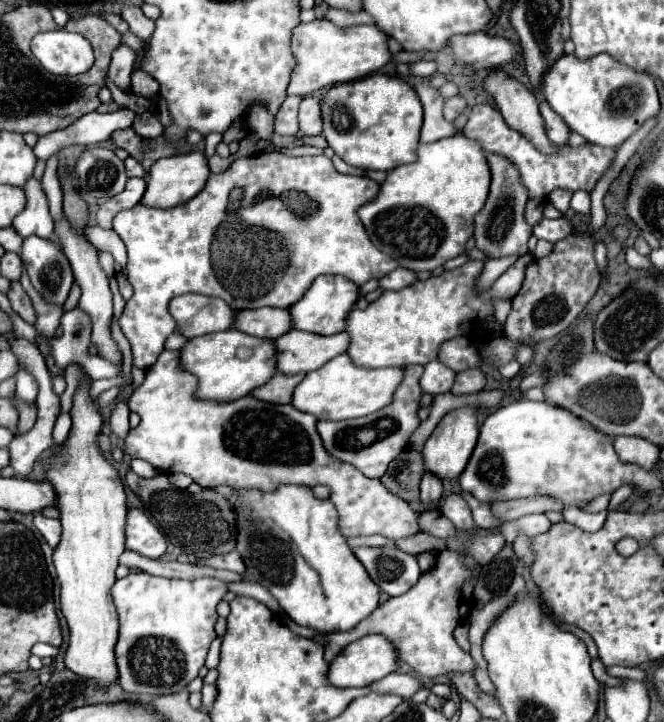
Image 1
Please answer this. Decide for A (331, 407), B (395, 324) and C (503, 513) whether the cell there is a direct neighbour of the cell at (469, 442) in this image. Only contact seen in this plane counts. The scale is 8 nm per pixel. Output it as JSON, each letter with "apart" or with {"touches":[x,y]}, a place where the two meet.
{"A":"apart","B":"apart","C":"apart"}

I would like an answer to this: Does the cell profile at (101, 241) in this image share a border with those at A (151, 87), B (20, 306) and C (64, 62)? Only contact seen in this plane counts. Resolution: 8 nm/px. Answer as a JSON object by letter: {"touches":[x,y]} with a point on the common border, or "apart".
{"A":"apart","B":"apart","C":"apart"}

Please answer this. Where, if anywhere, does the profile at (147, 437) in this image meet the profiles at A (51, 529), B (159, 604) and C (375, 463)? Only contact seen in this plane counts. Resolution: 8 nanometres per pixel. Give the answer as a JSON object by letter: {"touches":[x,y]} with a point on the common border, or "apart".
{"A":"apart","B":"apart","C":{"touches":[339,459]}}

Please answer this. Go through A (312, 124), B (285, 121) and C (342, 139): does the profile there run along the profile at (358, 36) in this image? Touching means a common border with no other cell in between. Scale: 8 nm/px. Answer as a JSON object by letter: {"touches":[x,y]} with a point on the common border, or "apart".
{"A":{"touches":[309,94]},"B":{"touches":[295,95]},"C":{"touches":[348,82]}}

